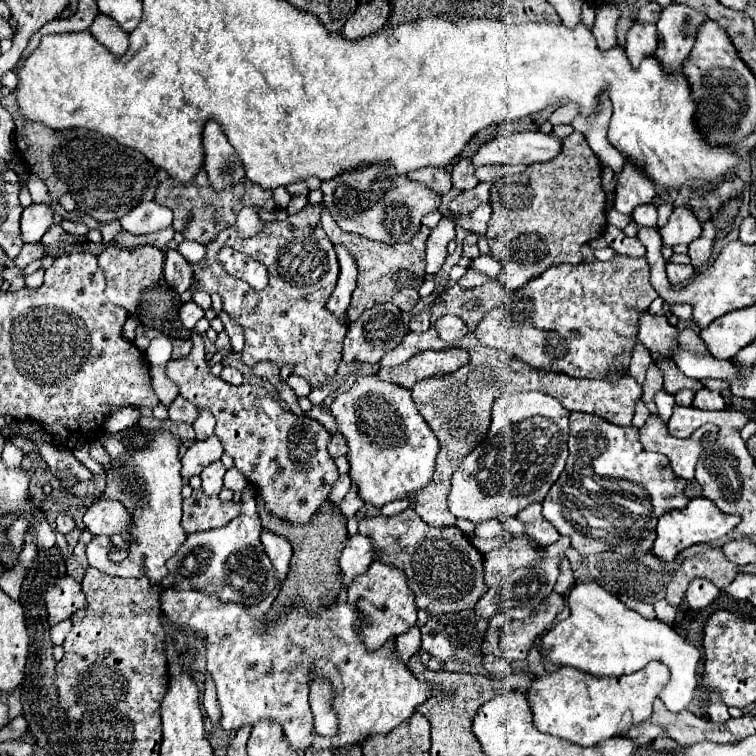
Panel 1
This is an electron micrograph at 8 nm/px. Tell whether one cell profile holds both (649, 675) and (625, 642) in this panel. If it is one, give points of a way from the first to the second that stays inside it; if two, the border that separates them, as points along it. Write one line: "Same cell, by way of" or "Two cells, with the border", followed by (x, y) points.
Two cells, with the border (625, 675), (630, 675), (633, 671), (639, 671), (639, 669), (644, 668), (644, 666), (647, 666), (655, 659), (664, 663), (665, 667), (667, 667)

